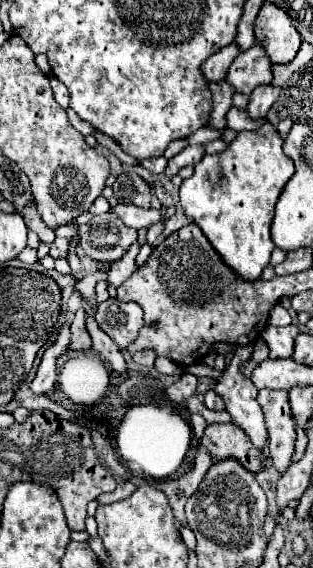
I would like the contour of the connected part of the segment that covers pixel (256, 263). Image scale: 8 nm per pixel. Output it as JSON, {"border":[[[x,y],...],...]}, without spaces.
{"border":[[[271,122],[259,130],[243,130],[219,154],[205,154],[191,178],[185,178],[179,188],[185,214],[199,224],[213,248],[221,254],[241,278],[257,280],[269,264],[275,248],[271,240],[271,222],[275,204],[295,174],[293,160],[283,154],[283,140]]]}

